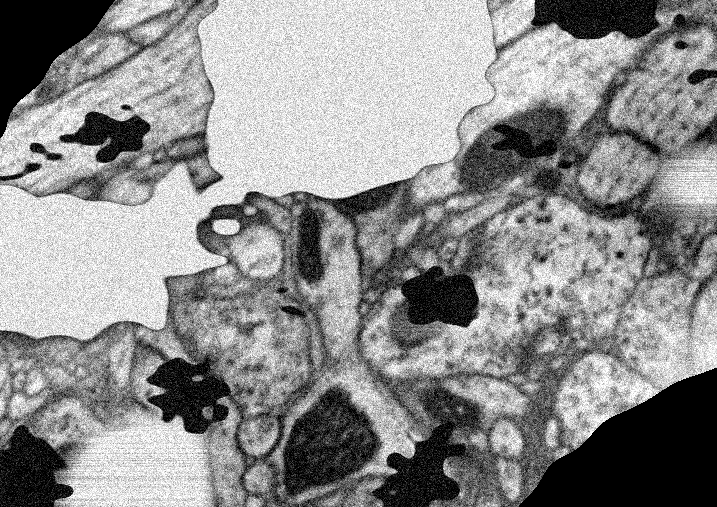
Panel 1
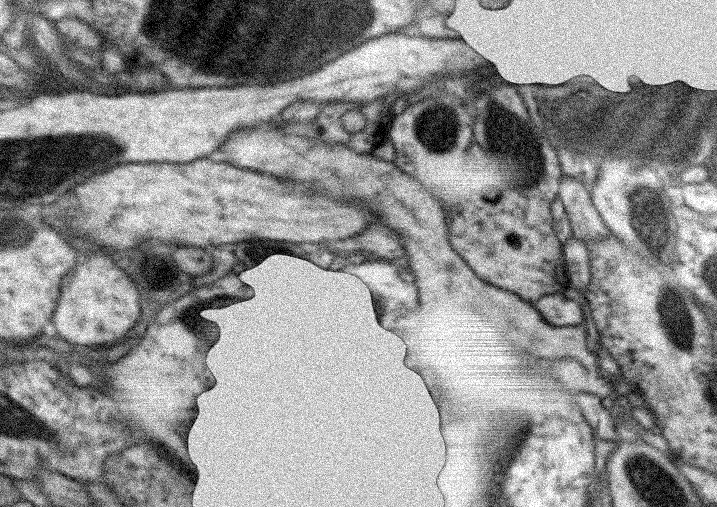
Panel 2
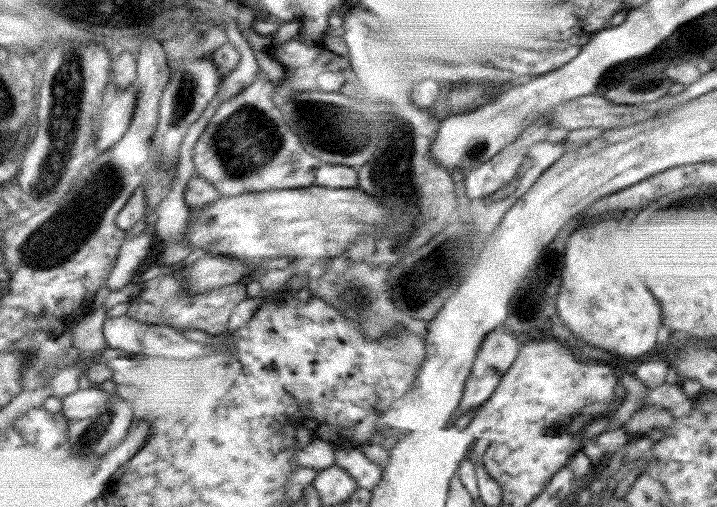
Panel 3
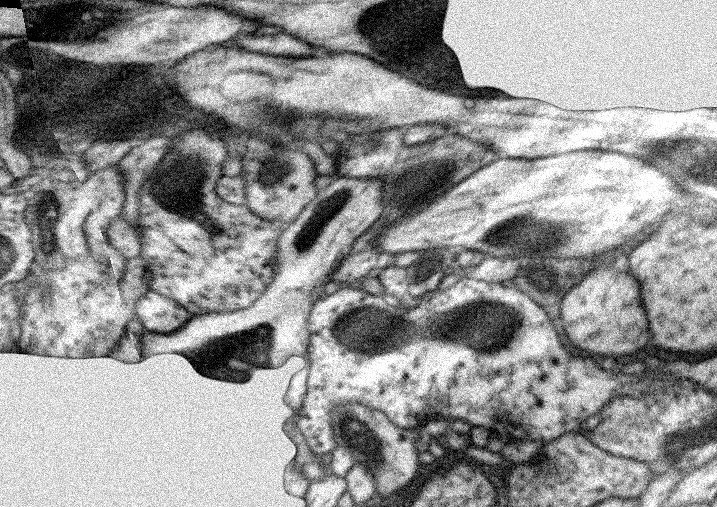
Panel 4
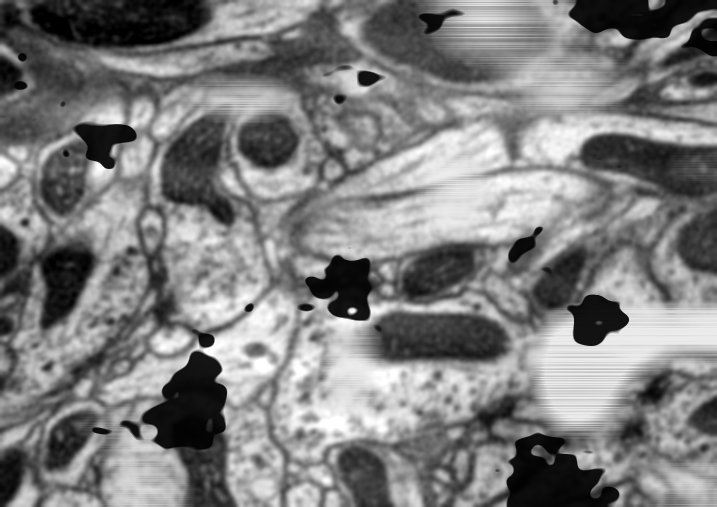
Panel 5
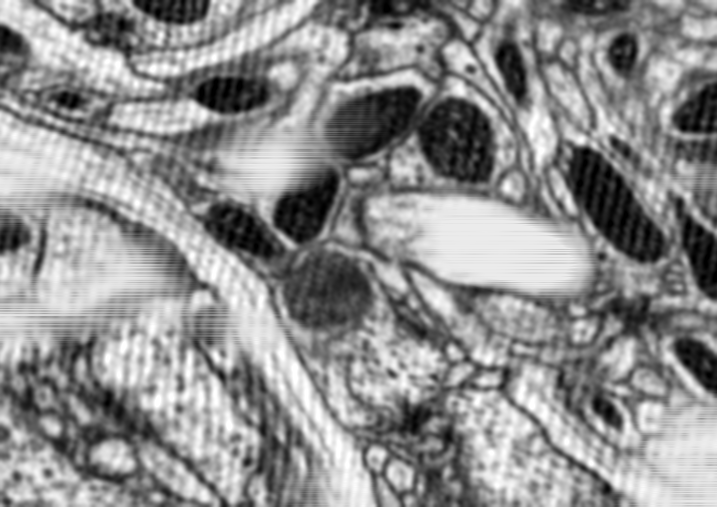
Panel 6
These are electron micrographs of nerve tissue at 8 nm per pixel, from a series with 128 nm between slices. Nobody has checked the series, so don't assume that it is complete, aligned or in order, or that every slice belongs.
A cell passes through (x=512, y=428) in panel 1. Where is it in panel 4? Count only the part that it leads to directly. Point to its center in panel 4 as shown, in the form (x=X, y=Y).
(x=361, y=484)

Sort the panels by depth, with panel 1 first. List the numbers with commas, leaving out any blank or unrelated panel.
1, 4, 2, 5, 3, 6

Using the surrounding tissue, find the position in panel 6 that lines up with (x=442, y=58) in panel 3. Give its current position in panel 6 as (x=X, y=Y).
(x=258, y=57)

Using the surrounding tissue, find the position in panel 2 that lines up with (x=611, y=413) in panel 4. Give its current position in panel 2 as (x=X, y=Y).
(x=110, y=408)

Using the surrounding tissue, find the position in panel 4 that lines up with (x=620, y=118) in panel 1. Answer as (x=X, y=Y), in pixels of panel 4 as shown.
(x=634, y=278)

